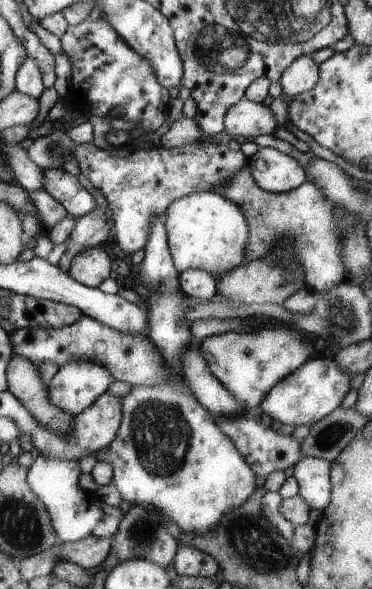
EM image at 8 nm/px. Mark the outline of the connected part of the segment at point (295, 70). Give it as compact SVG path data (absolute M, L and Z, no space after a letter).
M309 56L299 57L278 81L282 93L293 99L297 95L313 89L319 80L319 69L317 67L317 63L314 63Z

